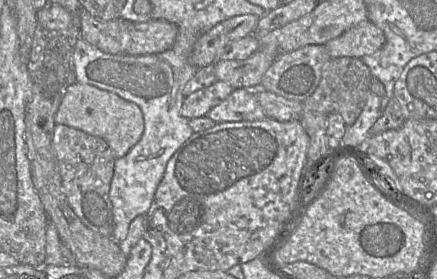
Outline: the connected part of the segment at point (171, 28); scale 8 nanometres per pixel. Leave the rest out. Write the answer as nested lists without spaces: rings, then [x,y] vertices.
[[[165,20],[134,23],[129,54],[155,54],[170,49],[177,37],[178,28]]]

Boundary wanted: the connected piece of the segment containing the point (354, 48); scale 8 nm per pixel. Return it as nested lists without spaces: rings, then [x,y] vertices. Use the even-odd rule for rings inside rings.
[[[367,20],[328,41],[325,48],[330,58],[361,58],[378,52],[385,42],[384,32]]]

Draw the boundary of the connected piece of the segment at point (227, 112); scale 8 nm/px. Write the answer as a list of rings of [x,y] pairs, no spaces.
[[[238,88],[207,114],[217,123],[255,121],[266,118],[255,89]]]

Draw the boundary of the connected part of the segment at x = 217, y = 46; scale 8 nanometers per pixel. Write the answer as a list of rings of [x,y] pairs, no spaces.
[[[255,15],[236,16],[205,32],[194,45],[191,63],[198,69],[214,64],[228,43],[254,34],[259,19]]]

